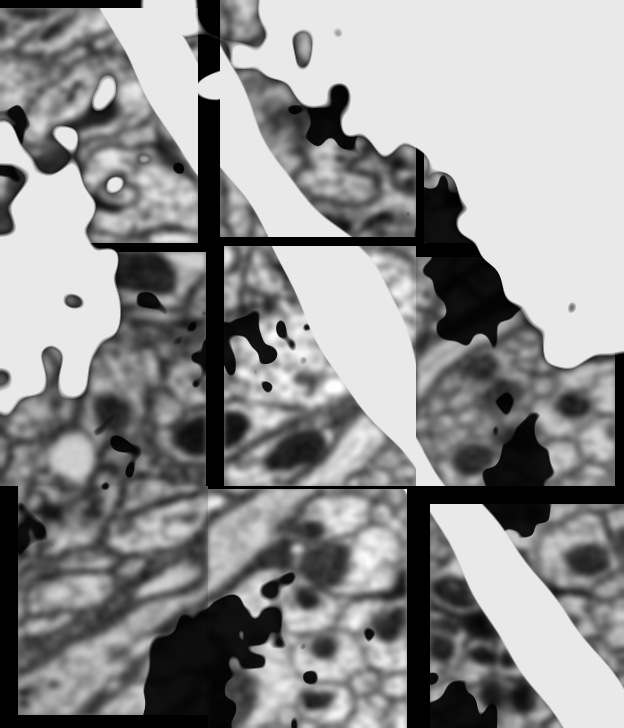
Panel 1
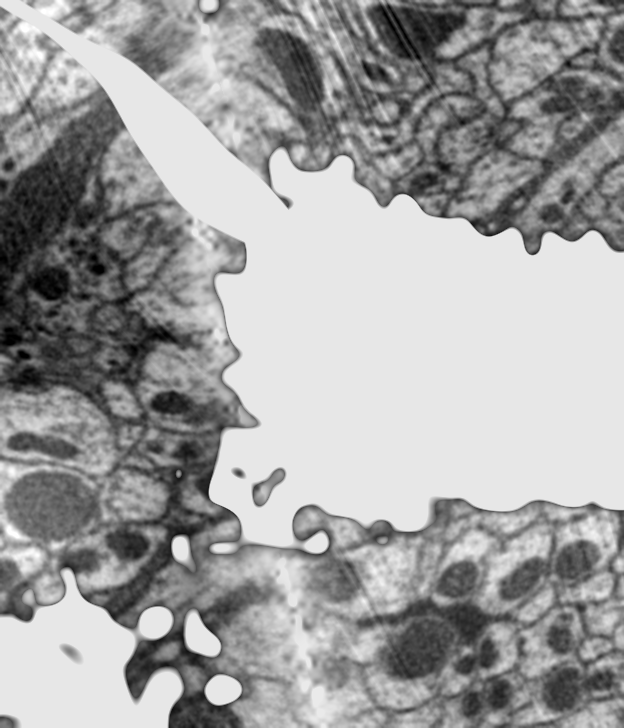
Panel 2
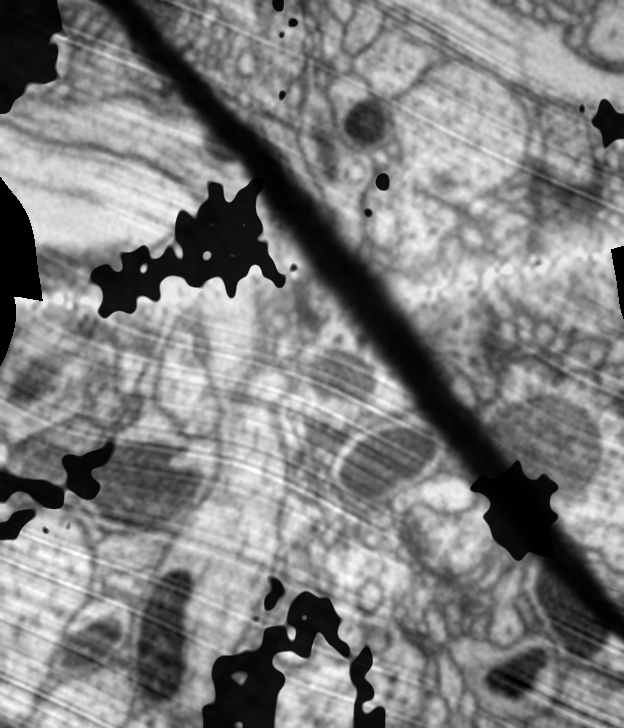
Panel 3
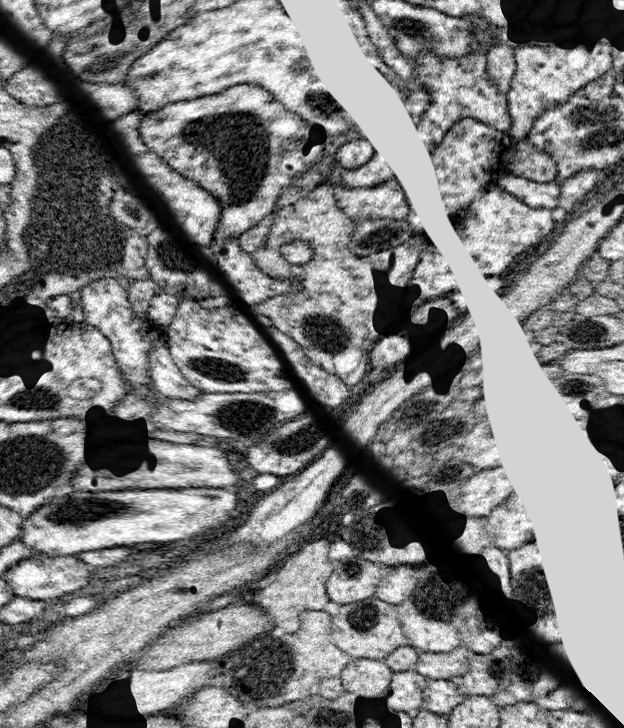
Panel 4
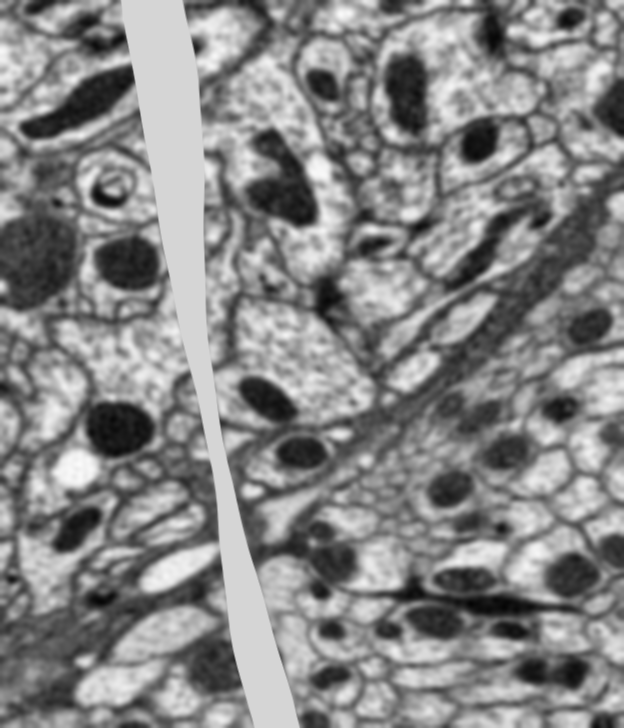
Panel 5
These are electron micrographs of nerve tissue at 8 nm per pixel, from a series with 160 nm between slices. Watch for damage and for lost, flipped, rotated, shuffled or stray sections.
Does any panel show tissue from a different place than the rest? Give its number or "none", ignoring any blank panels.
3

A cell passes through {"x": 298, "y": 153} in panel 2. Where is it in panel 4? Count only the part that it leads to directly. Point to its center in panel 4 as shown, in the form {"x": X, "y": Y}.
{"x": 240, "y": 280}

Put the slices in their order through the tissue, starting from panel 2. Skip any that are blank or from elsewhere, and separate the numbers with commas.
2, 4, 1, 5

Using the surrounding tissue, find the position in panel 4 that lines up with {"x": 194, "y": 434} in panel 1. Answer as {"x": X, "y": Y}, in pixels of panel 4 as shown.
{"x": 237, "y": 416}

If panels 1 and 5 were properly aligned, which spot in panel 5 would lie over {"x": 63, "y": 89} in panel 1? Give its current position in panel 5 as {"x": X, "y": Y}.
{"x": 46, "y": 74}

